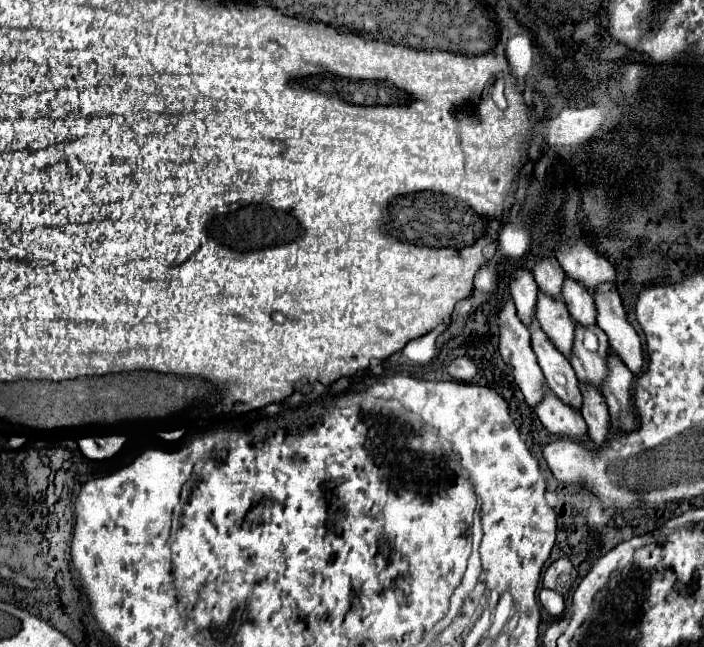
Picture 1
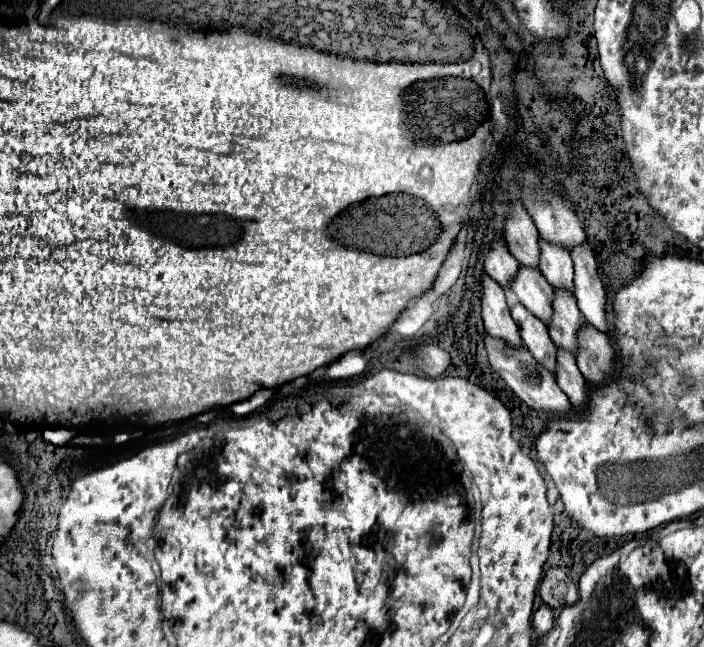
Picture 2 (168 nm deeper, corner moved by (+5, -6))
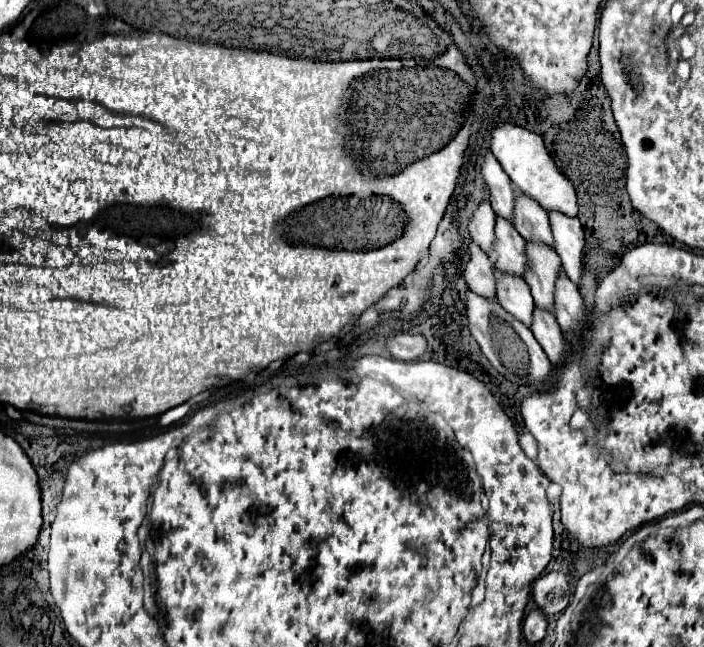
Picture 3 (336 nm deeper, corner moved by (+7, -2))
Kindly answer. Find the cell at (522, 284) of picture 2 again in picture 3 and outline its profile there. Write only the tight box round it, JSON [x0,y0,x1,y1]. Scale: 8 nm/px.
[495,218,529,278]

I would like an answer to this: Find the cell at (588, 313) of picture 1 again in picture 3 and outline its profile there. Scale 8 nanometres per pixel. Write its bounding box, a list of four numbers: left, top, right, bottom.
[513,194,555,248]

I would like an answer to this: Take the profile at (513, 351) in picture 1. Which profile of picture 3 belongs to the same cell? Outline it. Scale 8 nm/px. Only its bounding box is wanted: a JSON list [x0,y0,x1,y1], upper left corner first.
[465,242,497,302]

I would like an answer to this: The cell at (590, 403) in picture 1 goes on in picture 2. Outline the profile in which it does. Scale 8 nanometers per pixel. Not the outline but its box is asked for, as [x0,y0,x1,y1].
[555,348,589,408]

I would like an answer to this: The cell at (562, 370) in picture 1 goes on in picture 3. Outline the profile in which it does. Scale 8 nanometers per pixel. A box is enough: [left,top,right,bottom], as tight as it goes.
[497,276,535,328]

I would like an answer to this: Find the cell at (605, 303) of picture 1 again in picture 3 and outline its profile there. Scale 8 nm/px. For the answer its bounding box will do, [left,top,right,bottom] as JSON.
[549,212,583,284]

